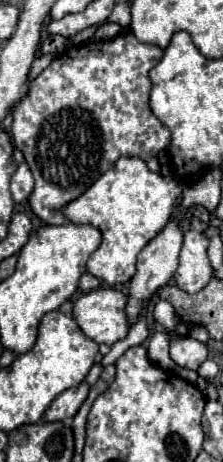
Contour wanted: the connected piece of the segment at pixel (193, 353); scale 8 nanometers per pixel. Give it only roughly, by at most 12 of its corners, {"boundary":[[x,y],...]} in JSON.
{"boundary":[[185,337],[171,343],[171,359],[197,371],[207,345]]}

